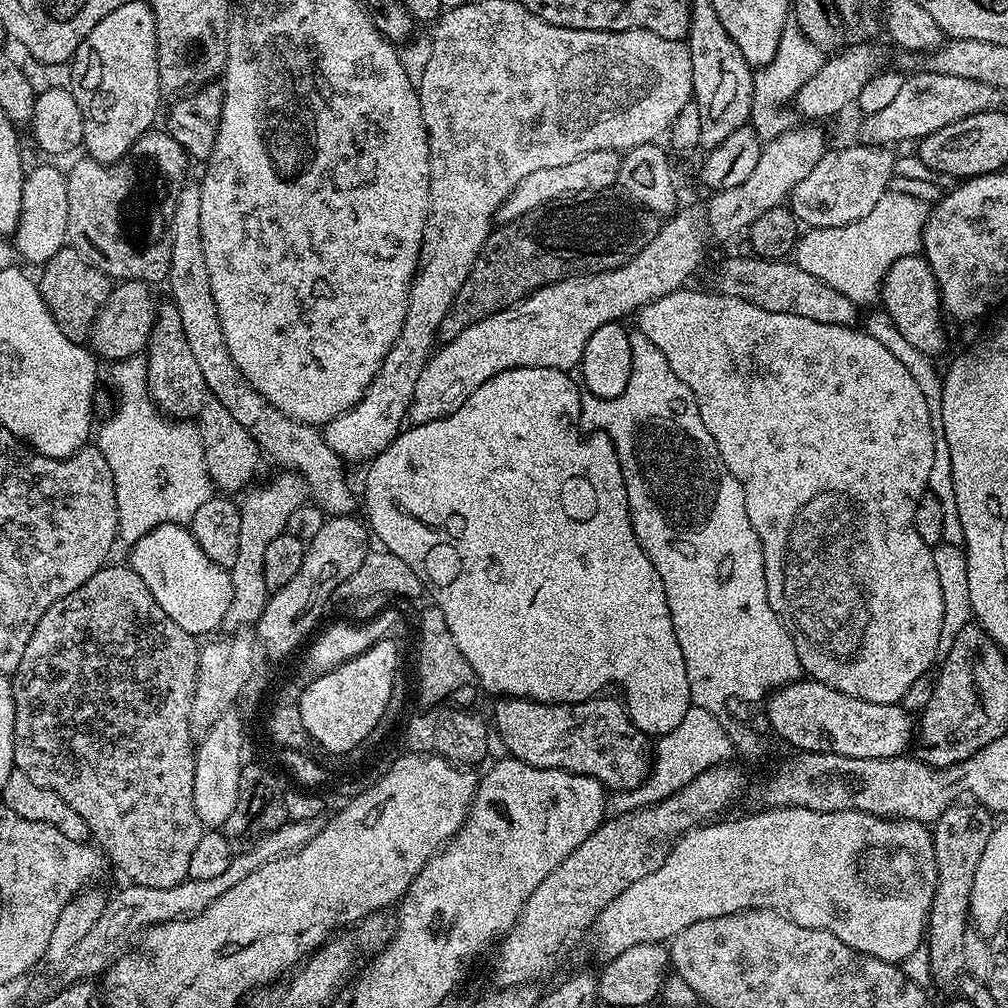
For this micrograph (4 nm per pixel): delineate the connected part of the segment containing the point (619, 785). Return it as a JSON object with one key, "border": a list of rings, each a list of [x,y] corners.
{"border":[[[509,696],[495,701],[496,713],[493,714],[491,723],[494,725],[495,735],[496,732],[500,735],[500,740],[508,751],[505,753],[511,759],[521,760],[539,768],[560,768],[564,772],[589,776],[613,793],[629,792],[631,788],[637,788],[648,776],[654,748],[650,737],[638,730],[638,726],[634,726],[625,705],[619,699],[600,699],[604,698],[583,700],[580,704],[543,704],[521,696]]]}

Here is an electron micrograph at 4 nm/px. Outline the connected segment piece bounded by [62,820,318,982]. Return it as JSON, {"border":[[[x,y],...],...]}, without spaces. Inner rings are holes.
{"border":[[[288,820],[282,826],[278,826],[278,830],[274,830],[273,832],[268,832],[266,835],[259,837],[255,841],[256,844],[253,848],[248,848],[244,853],[233,855],[232,861],[230,862],[230,866],[226,866],[226,871],[222,873],[221,876],[217,876],[215,878],[198,878],[197,880],[183,880],[181,884],[178,886],[170,886],[169,888],[155,888],[154,886],[142,886],[141,884],[132,884],[131,886],[127,886],[128,888],[124,888],[120,893],[115,897],[114,895],[109,899],[108,905],[106,906],[106,910],[102,910],[102,915],[98,917],[98,922],[94,922],[93,928],[90,929],[83,937],[82,942],[78,942],[78,946],[74,946],[74,950],[67,956],[62,962],[62,969],[64,968],[64,980],[68,982],[80,982],[85,978],[92,978],[88,976],[96,976],[99,977],[101,974],[108,971],[109,968],[112,967],[116,962],[116,957],[120,955],[121,952],[125,951],[139,937],[143,932],[148,928],[153,928],[155,924],[161,924],[162,922],[170,922],[171,920],[183,920],[185,916],[193,916],[194,914],[198,914],[202,910],[206,910],[206,906],[210,906],[210,902],[214,902],[218,898],[222,896],[222,894],[226,894],[226,890],[230,890],[230,886],[238,886],[238,882],[242,882],[242,878],[246,878],[246,874],[254,874],[254,870],[258,870],[258,866],[262,866],[266,862],[270,862],[271,860],[277,860],[280,856],[289,856],[292,852],[297,852],[302,846],[306,844],[306,842],[310,842],[310,838],[314,838],[318,831],[317,821],[314,820]]]}

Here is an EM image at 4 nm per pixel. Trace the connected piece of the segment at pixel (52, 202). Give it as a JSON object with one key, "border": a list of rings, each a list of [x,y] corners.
{"border":[[[40,162],[36,168],[24,173],[22,210],[14,233],[14,245],[25,265],[43,266],[68,244],[70,206],[66,206],[67,181],[67,175],[63,171],[59,172],[54,165],[45,162]]]}

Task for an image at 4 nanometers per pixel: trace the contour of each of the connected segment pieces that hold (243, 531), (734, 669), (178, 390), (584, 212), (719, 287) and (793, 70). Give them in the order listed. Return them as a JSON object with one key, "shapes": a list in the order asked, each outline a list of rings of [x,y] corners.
{"shapes":[[[[280,470],[277,473],[273,480],[268,480],[265,484],[257,483],[243,497],[245,500],[242,500],[240,504],[242,527],[240,527],[240,541],[238,542],[238,559],[230,569],[232,593],[223,623],[223,627],[228,630],[248,630],[258,622],[270,595],[266,578],[262,575],[264,555],[270,547],[270,542],[274,542],[274,538],[278,538],[285,532],[284,527],[290,514],[294,514],[294,510],[298,510],[298,506],[306,502],[303,480],[295,472]]],[[[636,334],[631,339],[632,369],[629,381],[626,382],[626,388],[622,394],[609,400],[589,394],[585,395],[582,400],[582,416],[585,421],[589,420],[593,424],[591,427],[595,431],[606,433],[614,442],[614,450],[618,454],[618,462],[622,466],[622,478],[626,482],[626,490],[628,491],[628,509],[634,526],[634,534],[638,538],[640,547],[646,552],[646,558],[650,558],[654,570],[658,570],[658,578],[662,578],[662,586],[666,590],[666,602],[670,606],[670,622],[674,622],[674,634],[678,638],[678,646],[682,646],[682,659],[686,661],[686,678],[690,682],[690,698],[693,705],[710,714],[723,717],[728,698],[738,698],[749,702],[757,702],[756,700],[760,699],[763,701],[779,688],[784,688],[786,685],[794,683],[795,680],[801,679],[802,669],[798,650],[794,646],[792,636],[786,630],[786,626],[770,606],[770,598],[766,594],[762,542],[758,542],[758,534],[754,534],[754,526],[750,526],[750,518],[746,514],[746,494],[742,490],[738,478],[734,478],[734,474],[730,474],[730,470],[726,470],[726,466],[718,454],[718,446],[714,442],[714,438],[710,438],[710,434],[702,422],[702,414],[698,414],[698,402],[694,398],[690,386],[686,386],[686,382],[682,382],[682,378],[678,378],[678,374],[674,374],[674,370],[670,370],[670,362],[666,362],[666,354],[662,354],[662,350],[658,350],[658,346],[654,346],[654,342],[650,342],[648,336]]],[[[171,302],[161,303],[156,309],[154,330],[146,349],[146,363],[148,397],[156,403],[157,408],[165,417],[195,422],[206,433],[206,463],[213,485],[224,494],[243,493],[257,479],[255,476],[260,472],[262,453],[254,438],[242,430],[239,422],[234,422],[226,406],[222,406],[222,402],[210,394],[210,386],[206,386],[206,378],[202,378],[202,369],[190,346],[186,346],[182,318],[178,318],[178,309]]],[[[609,190],[585,192],[582,196],[551,200],[538,210],[522,214],[522,218],[511,220],[508,224],[500,224],[488,235],[488,241],[482,246],[466,282],[462,282],[462,290],[458,290],[450,310],[446,310],[446,318],[442,318],[442,326],[438,333],[439,339],[447,342],[458,338],[458,334],[474,326],[474,322],[482,322],[482,318],[490,314],[513,308],[547,284],[556,284],[570,276],[590,272],[609,272],[622,266],[630,258],[637,256],[646,245],[654,242],[654,234],[658,234],[661,223],[661,217],[657,213],[643,208],[631,196]]],[[[755,255],[732,256],[724,260],[716,268],[715,291],[722,296],[742,298],[762,310],[770,310],[774,314],[798,314],[798,318],[810,318],[814,322],[826,322],[827,324],[855,325],[858,320],[858,306],[846,294],[838,294],[832,286],[826,286],[814,274],[806,274],[795,262],[783,260],[762,260]]],[[[789,26],[784,29],[782,38],[778,42],[778,50],[774,58],[766,67],[759,69],[752,78],[752,115],[750,123],[756,129],[761,141],[773,140],[776,136],[793,127],[794,120],[784,116],[780,107],[784,103],[795,101],[798,90],[810,82],[824,65],[825,53],[820,53],[821,45],[815,40],[808,39],[799,27]]]]}

